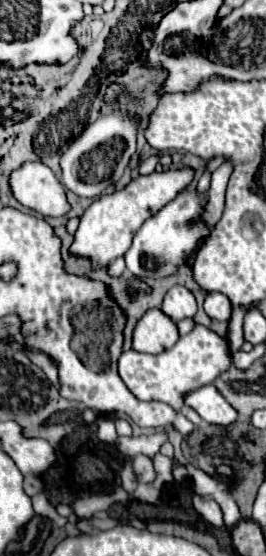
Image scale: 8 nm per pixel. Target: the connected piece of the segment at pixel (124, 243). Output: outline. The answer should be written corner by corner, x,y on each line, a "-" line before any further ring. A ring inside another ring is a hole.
190,167
166,169
160,173
154,171
150,175
138,175
124,189
96,199
80,217
80,227
74,233
74,243
70,251
90,257
94,267
104,267
116,257
122,257
130,249
132,237
142,227
142,223
150,219
154,213
158,213
164,205
174,201
174,197
180,191
184,191
192,183
192,179
194,169

